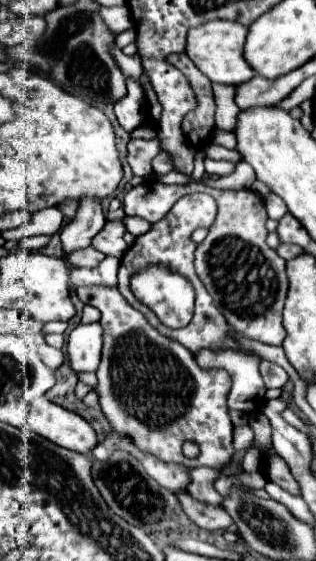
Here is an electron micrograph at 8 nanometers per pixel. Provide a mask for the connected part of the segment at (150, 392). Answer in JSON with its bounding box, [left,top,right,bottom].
[76,287,234,469]

